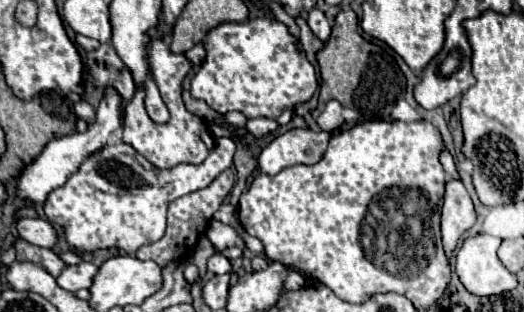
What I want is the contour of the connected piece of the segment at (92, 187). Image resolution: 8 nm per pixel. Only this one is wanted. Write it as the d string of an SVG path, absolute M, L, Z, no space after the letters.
M220 137L202 165L182 163L170 171L158 171L132 147L126 147L126 143L104 145L88 155L80 169L60 189L54 189L48 195L44 203L46 219L52 225L62 227L66 243L82 255L110 247L134 255L142 245L150 245L164 235L168 203L208 187L226 167L232 167L234 151L234 139Z

